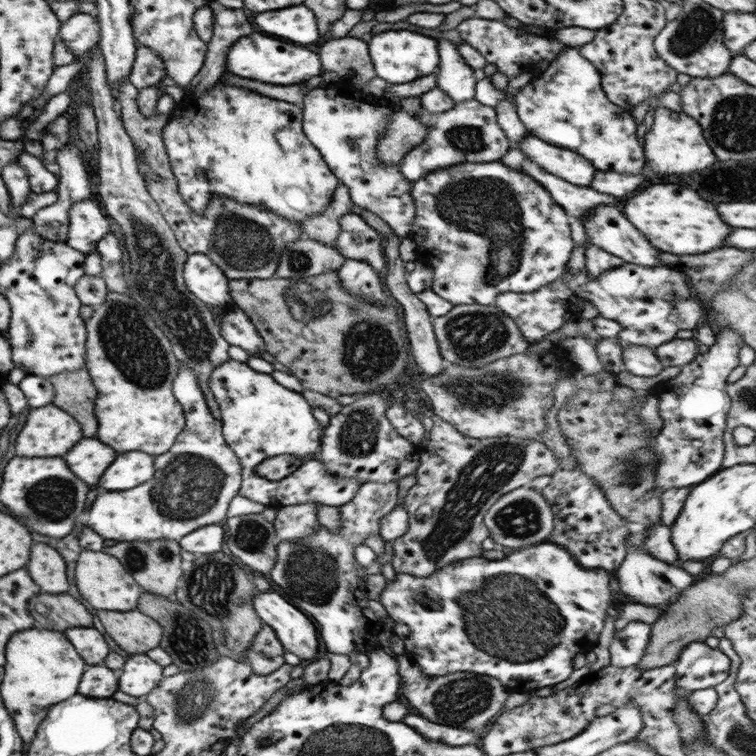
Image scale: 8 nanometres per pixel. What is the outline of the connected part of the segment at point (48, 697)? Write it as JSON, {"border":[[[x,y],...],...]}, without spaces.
{"border":[[[30,628],[28,632],[20,632],[20,636],[12,636],[12,644],[8,644],[8,664],[4,668],[6,668],[6,676],[1,688],[2,701],[19,735],[22,736],[24,742],[30,744],[40,723],[48,714],[48,709],[77,694],[78,684],[84,674],[84,662],[62,632]]]}

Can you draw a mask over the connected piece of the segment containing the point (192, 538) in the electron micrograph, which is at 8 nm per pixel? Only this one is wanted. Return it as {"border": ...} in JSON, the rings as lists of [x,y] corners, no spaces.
{"border":[[[209,524],[181,537],[180,546],[188,552],[198,554],[214,554],[220,552],[222,542],[226,539],[226,529],[221,524]]]}

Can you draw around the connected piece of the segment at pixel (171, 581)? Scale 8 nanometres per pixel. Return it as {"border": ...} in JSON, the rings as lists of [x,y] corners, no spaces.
{"border":[[[156,540],[156,542],[126,542],[126,544],[116,544],[116,546],[106,546],[106,554],[116,556],[124,568],[134,576],[134,580],[148,592],[168,596],[174,594],[178,580],[182,576],[182,560],[180,560],[180,546],[176,540]]]}

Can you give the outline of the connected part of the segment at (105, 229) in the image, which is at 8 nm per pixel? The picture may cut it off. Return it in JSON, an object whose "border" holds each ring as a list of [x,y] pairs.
{"border":[[[94,199],[82,200],[70,206],[69,231],[66,244],[78,252],[96,251],[100,242],[110,232],[109,218],[102,214]]]}

